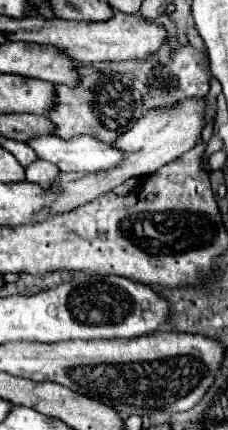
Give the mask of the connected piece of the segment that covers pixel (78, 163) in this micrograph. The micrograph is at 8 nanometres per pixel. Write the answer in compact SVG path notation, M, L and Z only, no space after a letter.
M38 135L26 141L26 145L36 151L38 159L50 161L62 171L96 173L116 167L124 159L122 151L94 139L92 135L78 135L68 141L56 135Z

